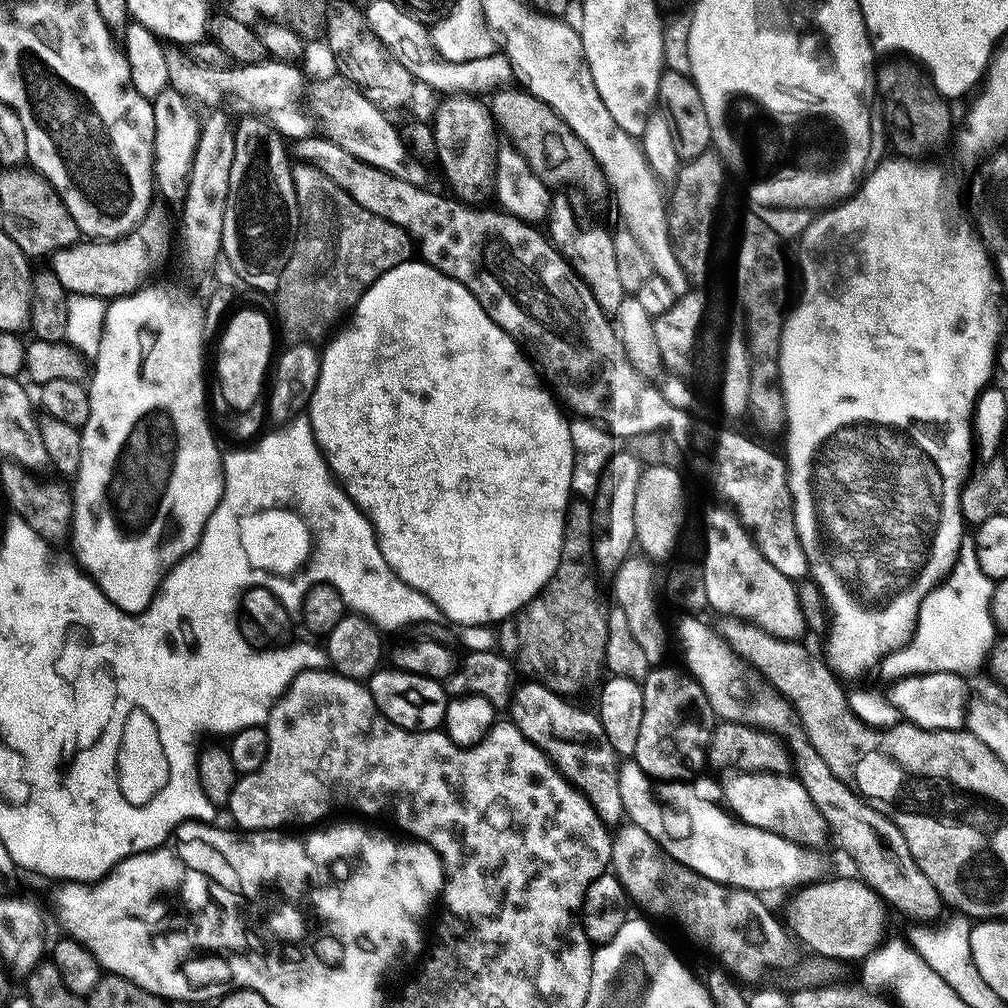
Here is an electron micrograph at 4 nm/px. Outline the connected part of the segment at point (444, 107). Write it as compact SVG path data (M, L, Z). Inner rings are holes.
M450 94L439 99L441 102L437 104L432 117L432 129L434 130L435 150L437 163L442 163L442 170L447 180L454 184L458 189L468 192L476 190L484 185L489 185L494 170L494 134L496 128L491 117L489 107L478 101L472 94Z

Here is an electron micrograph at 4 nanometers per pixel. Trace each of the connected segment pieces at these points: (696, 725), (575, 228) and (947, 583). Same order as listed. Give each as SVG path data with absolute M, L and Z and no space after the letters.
M649 667L642 681L642 726L638 729L634 763L653 781L684 782L709 763L712 733L716 731L718 717L712 710L708 695L691 672L683 667L664 667Z
M576 186L567 190L556 190L551 193L548 204L546 225L548 224L548 236L551 247L567 263L573 273L582 281L583 287L590 293L591 299L606 314L614 314L626 293L622 286L622 278L618 278L618 258L614 258L614 242L612 232L604 229L598 221L592 217L592 208L583 191Z
M965 542L960 545L960 553L954 562L951 572L936 585L920 607L920 613L916 619L916 629L906 646L894 650L878 665L878 672L889 676L889 681L895 682L906 676L921 676L923 672L958 672L969 674L976 672L985 666L989 659L992 646L998 639L996 621L992 618L992 595L994 581L980 568L976 545Z

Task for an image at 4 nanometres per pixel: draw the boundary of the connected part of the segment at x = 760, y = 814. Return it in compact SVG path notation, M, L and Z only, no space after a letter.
M736 770L725 776L728 777L724 780L723 803L740 823L776 832L787 840L819 845L820 831L826 828L824 813L795 775L779 776L770 771Z

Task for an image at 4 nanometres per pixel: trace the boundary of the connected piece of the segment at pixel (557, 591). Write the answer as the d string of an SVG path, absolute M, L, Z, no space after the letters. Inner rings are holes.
M584 498L571 501L564 515L564 537L562 554L556 567L556 573L546 582L543 591L525 604L513 616L499 625L499 651L512 662L517 673L525 672L537 684L545 684L552 692L565 698L576 698L596 679L601 679L600 672L605 671L604 655L606 654L606 630L608 629L609 605L600 597L600 584L596 581L592 558L592 541L594 539L594 517L591 503Z

